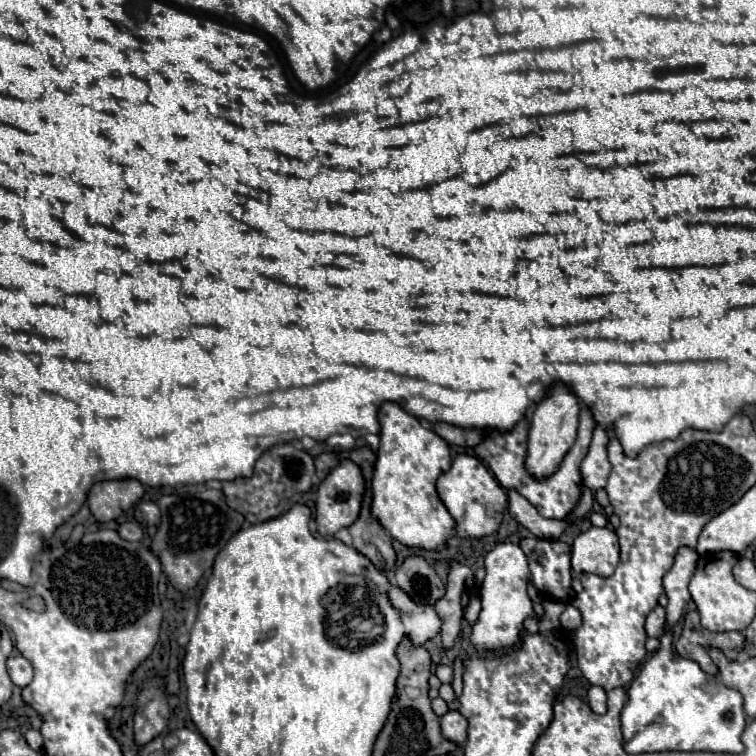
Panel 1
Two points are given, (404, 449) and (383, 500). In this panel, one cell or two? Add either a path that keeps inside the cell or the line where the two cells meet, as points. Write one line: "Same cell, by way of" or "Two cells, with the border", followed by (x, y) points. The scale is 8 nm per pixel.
Same cell, by way of (380, 483)

